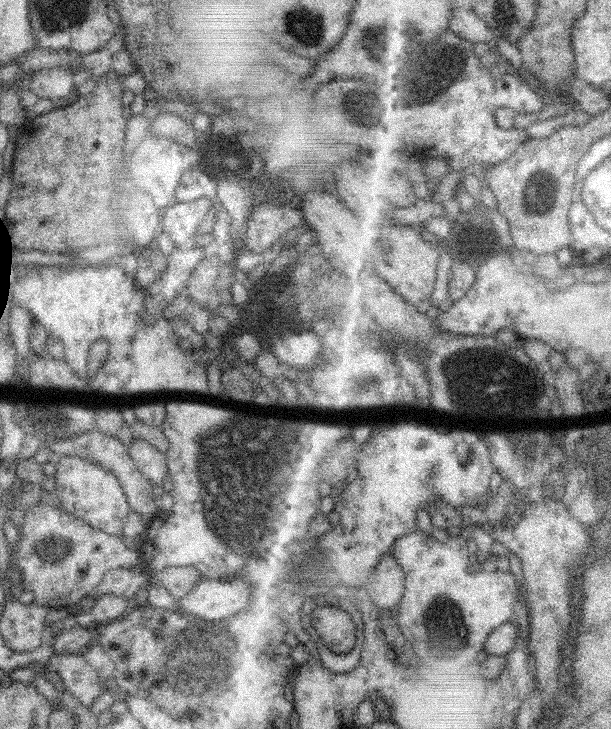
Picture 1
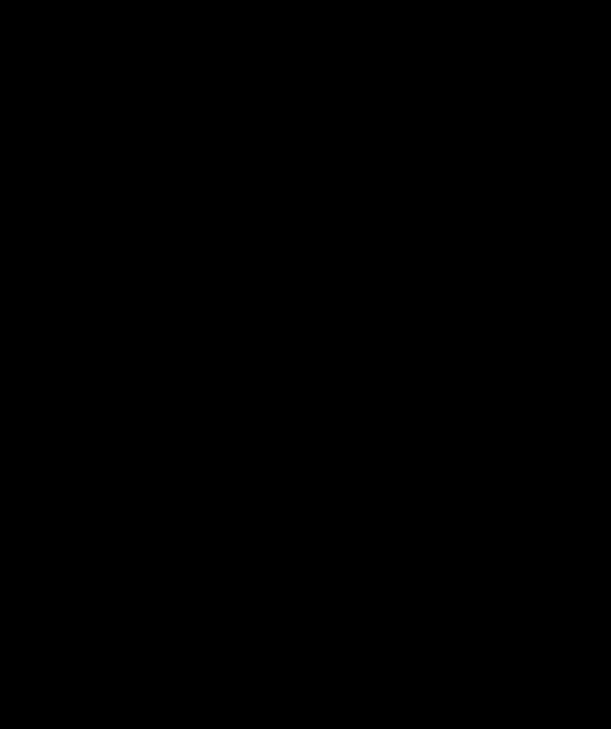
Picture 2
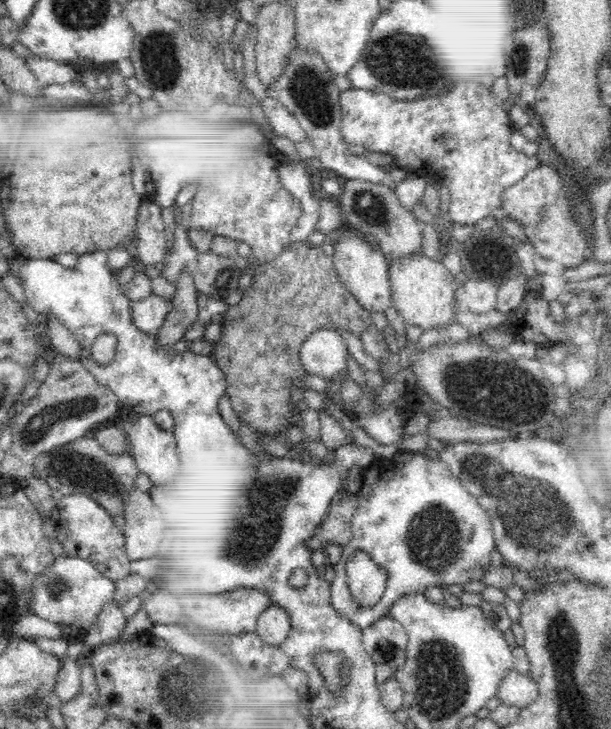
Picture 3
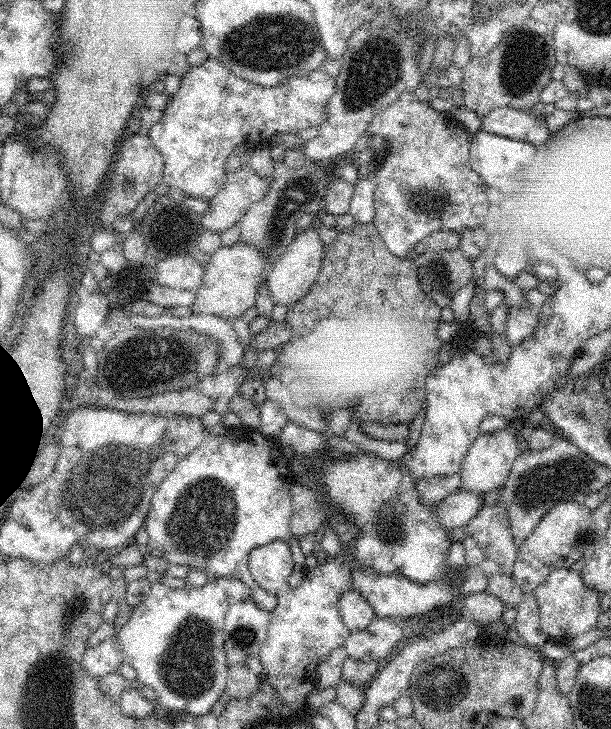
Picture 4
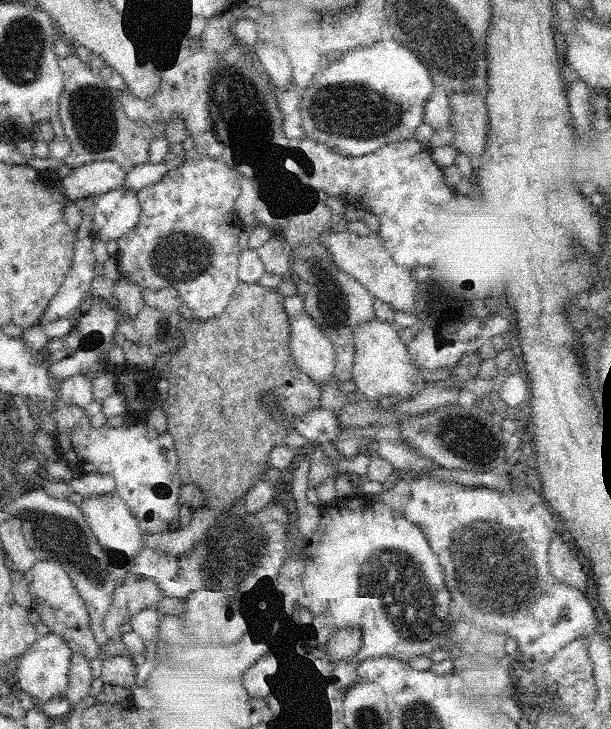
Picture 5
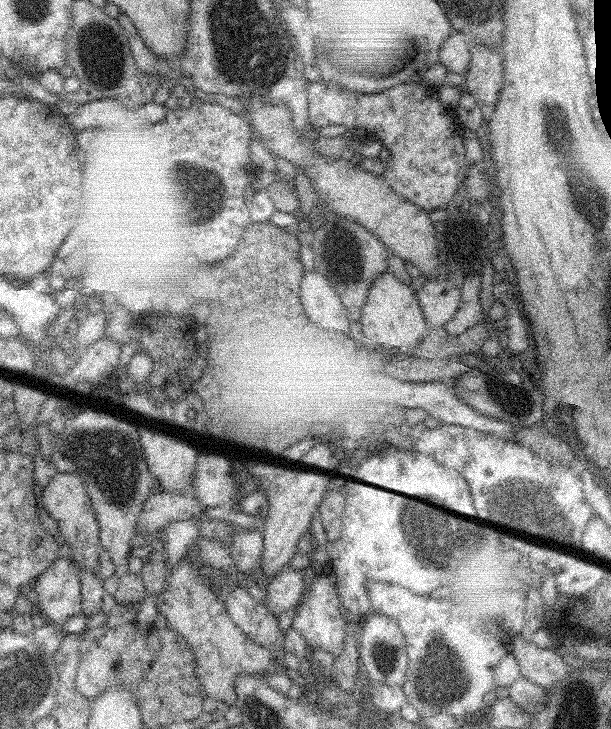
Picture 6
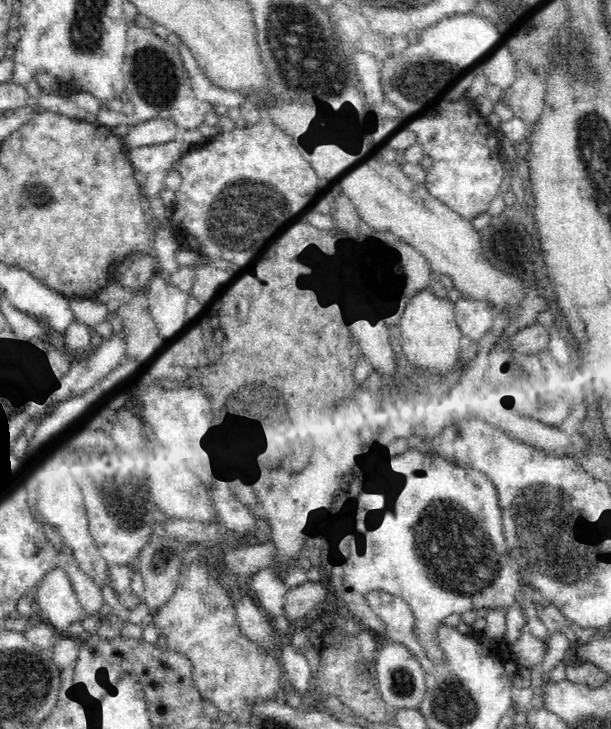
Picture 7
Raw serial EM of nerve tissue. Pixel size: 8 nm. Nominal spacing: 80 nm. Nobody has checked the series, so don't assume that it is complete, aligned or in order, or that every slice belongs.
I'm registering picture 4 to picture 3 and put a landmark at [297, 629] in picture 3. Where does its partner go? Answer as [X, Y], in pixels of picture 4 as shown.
[338, 615]

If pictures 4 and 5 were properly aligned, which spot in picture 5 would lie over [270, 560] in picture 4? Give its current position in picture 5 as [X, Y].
[343, 634]

